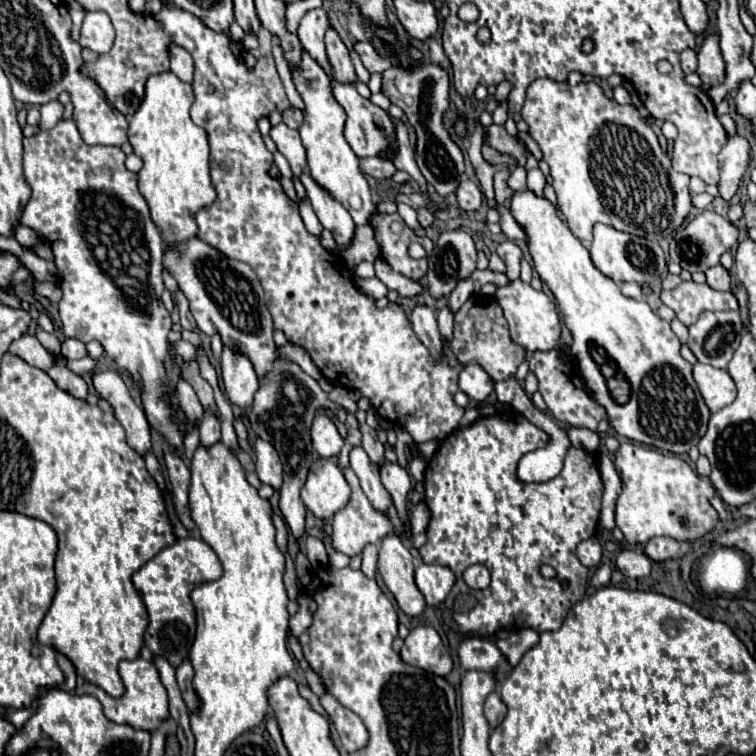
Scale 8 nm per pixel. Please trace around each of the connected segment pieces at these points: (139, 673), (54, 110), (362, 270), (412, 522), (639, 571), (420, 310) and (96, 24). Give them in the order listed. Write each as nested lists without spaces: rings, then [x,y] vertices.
[[[137,657],[133,661],[121,661],[119,663],[119,675],[125,683],[125,693],[121,697],[111,697],[107,695],[101,687],[93,685],[93,683],[84,682],[76,688],[77,695],[95,695],[103,709],[105,715],[115,721],[115,723],[123,723],[123,725],[131,725],[133,729],[143,729],[153,733],[167,717],[169,717],[169,699],[167,699],[167,691],[159,679],[159,673],[155,669],[155,665],[149,659]]]
[[[59,101],[53,103],[45,103],[41,105],[41,121],[39,121],[39,129],[51,129],[59,123],[63,115],[63,105]]]
[[[361,261],[359,265],[355,265],[353,273],[355,273],[355,277],[359,277],[359,279],[369,279],[369,277],[375,277],[373,263],[369,263],[369,261]]]
[[[425,501],[417,503],[415,507],[411,507],[411,515],[409,515],[409,527],[413,527],[413,533],[423,533],[429,525],[429,519],[431,519],[431,511],[429,507],[425,505]]]
[[[623,549],[623,551],[617,555],[615,565],[617,565],[617,569],[619,569],[625,577],[639,579],[639,577],[647,577],[647,575],[651,573],[653,561],[651,561],[645,553],[641,553],[641,551]]]
[[[415,305],[413,313],[411,313],[411,325],[413,325],[417,337],[421,339],[421,343],[425,343],[425,347],[429,347],[433,351],[433,355],[441,357],[443,341],[441,341],[441,333],[437,327],[435,311],[427,305]]]
[[[93,11],[93,13],[85,15],[79,45],[89,47],[97,53],[107,53],[111,49],[113,25],[111,25],[111,19],[105,11]]]

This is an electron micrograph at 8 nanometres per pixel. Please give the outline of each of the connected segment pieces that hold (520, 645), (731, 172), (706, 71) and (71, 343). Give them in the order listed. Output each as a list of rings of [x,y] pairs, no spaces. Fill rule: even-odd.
[[[521,629],[521,631],[513,631],[507,639],[499,639],[497,647],[509,659],[511,667],[515,667],[521,661],[521,657],[525,655],[525,651],[533,649],[537,643],[539,643],[539,633],[537,631]]]
[[[733,135],[729,143],[721,149],[719,155],[719,167],[721,167],[721,183],[719,183],[719,195],[729,201],[737,187],[741,177],[747,173],[751,157],[751,145],[745,137]]]
[[[707,35],[697,57],[699,57],[697,73],[699,73],[701,81],[709,87],[723,83],[725,61],[723,61],[723,55],[721,55],[721,49],[719,49],[719,35]]]
[[[65,339],[63,347],[61,347],[61,353],[63,353],[65,359],[81,359],[81,357],[87,355],[85,343],[81,343],[77,339]]]

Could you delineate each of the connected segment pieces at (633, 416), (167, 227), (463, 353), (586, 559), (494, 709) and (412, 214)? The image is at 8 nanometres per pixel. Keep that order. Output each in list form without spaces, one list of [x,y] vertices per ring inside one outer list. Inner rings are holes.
[[[529,189],[515,191],[509,211],[527,235],[535,269],[553,291],[563,321],[573,335],[575,363],[593,399],[605,407],[611,427],[631,441],[671,453],[687,453],[705,435],[711,413],[697,389],[691,363],[679,353],[681,343],[669,323],[655,315],[645,301],[625,297],[593,265],[587,247],[565,227],[547,197],[539,197]],[[597,349],[603,349],[631,383],[631,401],[627,405],[617,405],[611,399],[607,381],[593,357]],[[653,371],[659,371],[659,379],[647,379]]]
[[[165,71],[159,75],[149,75],[145,83],[145,99],[139,105],[139,109],[129,117],[129,143],[135,149],[135,155],[143,159],[143,169],[139,171],[139,191],[145,197],[151,219],[161,231],[161,237],[165,243],[183,243],[197,235],[197,223],[193,215],[213,203],[215,189],[209,177],[209,145],[207,135],[191,121],[189,109],[193,103],[193,87],[189,83],[183,83],[175,73]]]
[[[475,295],[455,313],[451,349],[461,363],[479,363],[493,381],[503,381],[515,375],[517,367],[525,361],[525,349],[511,341],[509,327],[495,297]]]
[[[591,537],[577,545],[577,557],[585,567],[599,567],[601,563],[601,543]]]
[[[497,691],[489,693],[489,697],[485,699],[485,717],[491,729],[495,729],[505,719],[505,715],[507,715],[507,705],[501,701],[499,693]]]
[[[399,203],[397,207],[399,207],[399,215],[403,217],[403,221],[405,221],[413,231],[417,231],[417,229],[421,227],[421,225],[419,225],[419,221],[417,221],[417,211],[415,211],[413,207],[405,205],[405,203]]]

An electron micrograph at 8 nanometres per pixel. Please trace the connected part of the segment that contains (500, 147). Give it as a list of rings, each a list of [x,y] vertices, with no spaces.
[[[493,123],[493,125],[487,129],[487,133],[489,133],[487,141],[489,141],[497,151],[509,153],[509,155],[513,155],[513,157],[519,161],[519,165],[525,165],[527,151],[505,131],[505,127],[499,127],[499,125]]]

